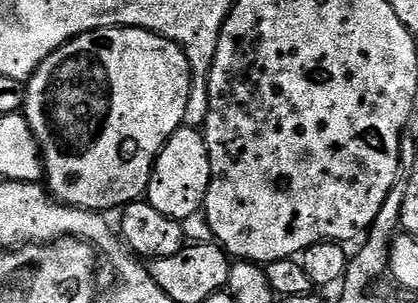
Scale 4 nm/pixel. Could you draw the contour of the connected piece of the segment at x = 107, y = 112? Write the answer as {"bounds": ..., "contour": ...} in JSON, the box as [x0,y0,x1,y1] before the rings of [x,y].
{"bounds":[24,26,190,212],"contour":[[[107,26],[105,30],[93,30],[76,36],[39,64],[24,86],[24,117],[26,125],[40,151],[40,161],[44,167],[44,186],[55,202],[64,206],[75,206],[78,210],[91,212],[117,211],[129,202],[139,201],[145,195],[146,184],[150,179],[150,169],[159,152],[169,138],[183,126],[183,114],[190,99],[190,65],[178,45],[159,34],[153,34],[131,26]]]}

